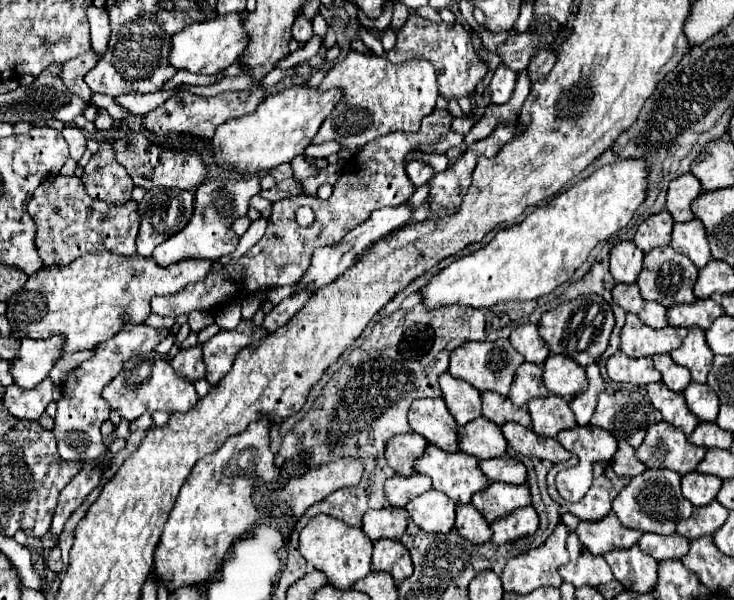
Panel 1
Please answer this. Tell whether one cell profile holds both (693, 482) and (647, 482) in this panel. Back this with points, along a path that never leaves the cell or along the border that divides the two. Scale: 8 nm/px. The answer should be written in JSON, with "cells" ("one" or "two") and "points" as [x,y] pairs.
{"cells":"two","points":[[682,475],[681,490],[683,496],[687,500],[689,500],[689,502],[691,502],[691,504],[693,504],[694,507]]}

